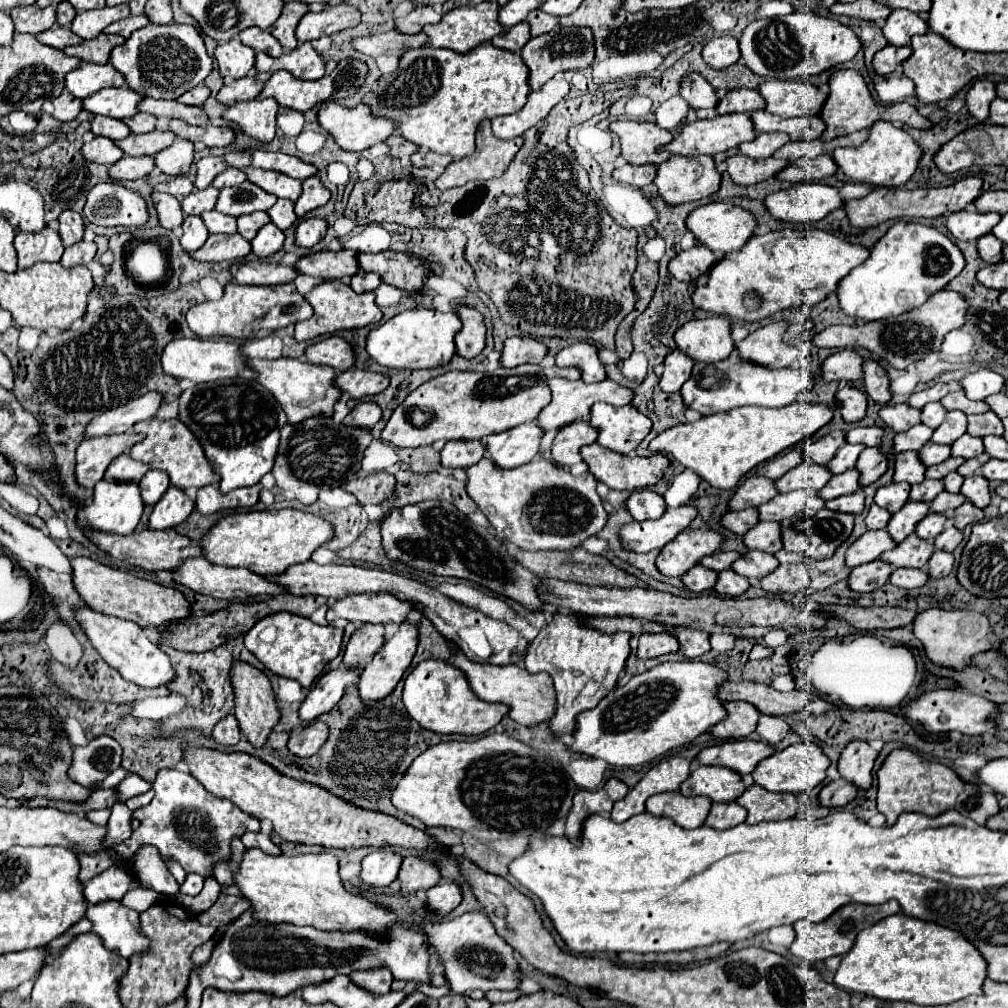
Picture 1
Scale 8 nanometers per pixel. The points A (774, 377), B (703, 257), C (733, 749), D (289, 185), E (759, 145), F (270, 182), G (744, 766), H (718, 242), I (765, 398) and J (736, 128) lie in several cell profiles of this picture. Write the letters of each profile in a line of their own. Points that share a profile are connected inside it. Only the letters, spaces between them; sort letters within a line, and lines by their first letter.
A I
B
C G
D F
E
H
J

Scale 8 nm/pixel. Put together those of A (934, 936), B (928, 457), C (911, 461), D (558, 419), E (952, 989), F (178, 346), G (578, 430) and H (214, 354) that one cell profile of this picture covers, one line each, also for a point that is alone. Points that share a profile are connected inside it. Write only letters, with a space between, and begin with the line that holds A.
A E
B
C
D
F H
G

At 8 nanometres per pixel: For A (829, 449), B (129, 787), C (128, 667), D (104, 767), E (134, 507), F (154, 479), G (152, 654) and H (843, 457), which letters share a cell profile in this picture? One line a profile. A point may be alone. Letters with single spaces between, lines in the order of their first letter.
A
B
C G
D
E
F
H

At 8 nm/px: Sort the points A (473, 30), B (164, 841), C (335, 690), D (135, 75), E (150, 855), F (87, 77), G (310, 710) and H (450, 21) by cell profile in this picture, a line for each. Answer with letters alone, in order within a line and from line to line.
A H
B
C G
D
E
F

